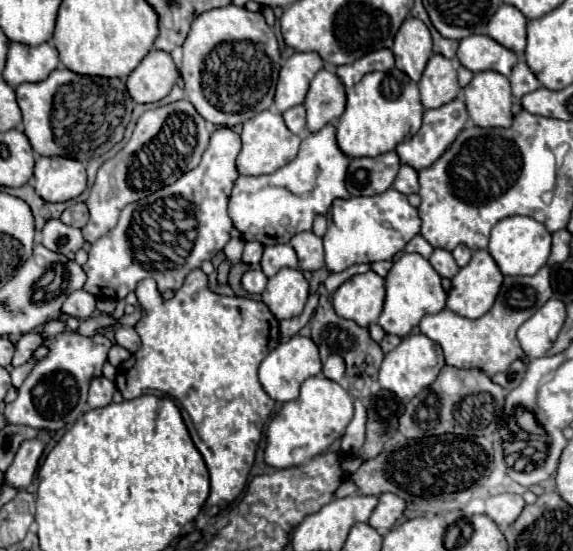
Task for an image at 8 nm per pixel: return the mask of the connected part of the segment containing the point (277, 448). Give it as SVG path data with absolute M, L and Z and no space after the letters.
M323 375L305 379L301 383L299 397L295 401L283 403L267 427L265 463L275 469L303 465L305 461L329 449L331 443L345 433L345 427L349 425L351 417L353 417L353 397L347 389L343 389L339 383Z

